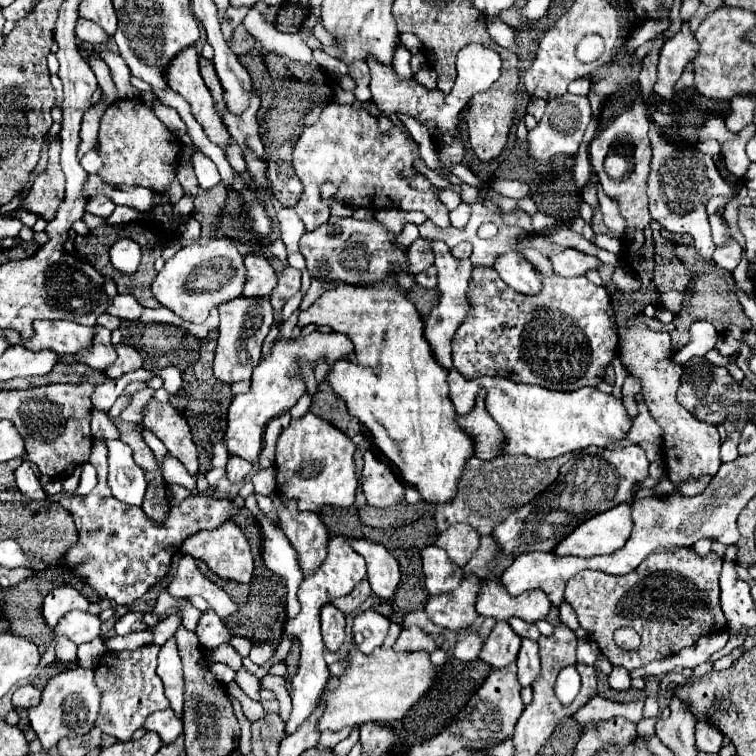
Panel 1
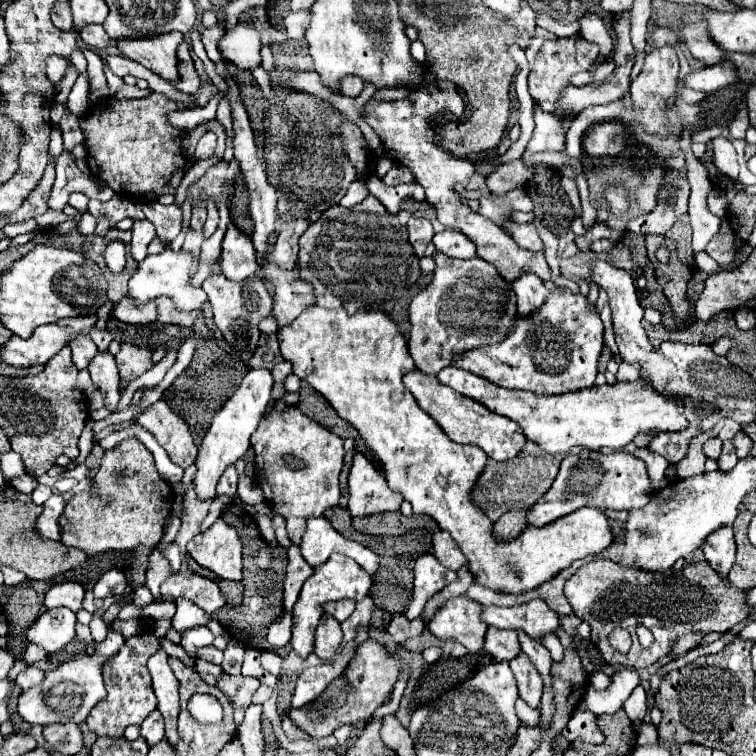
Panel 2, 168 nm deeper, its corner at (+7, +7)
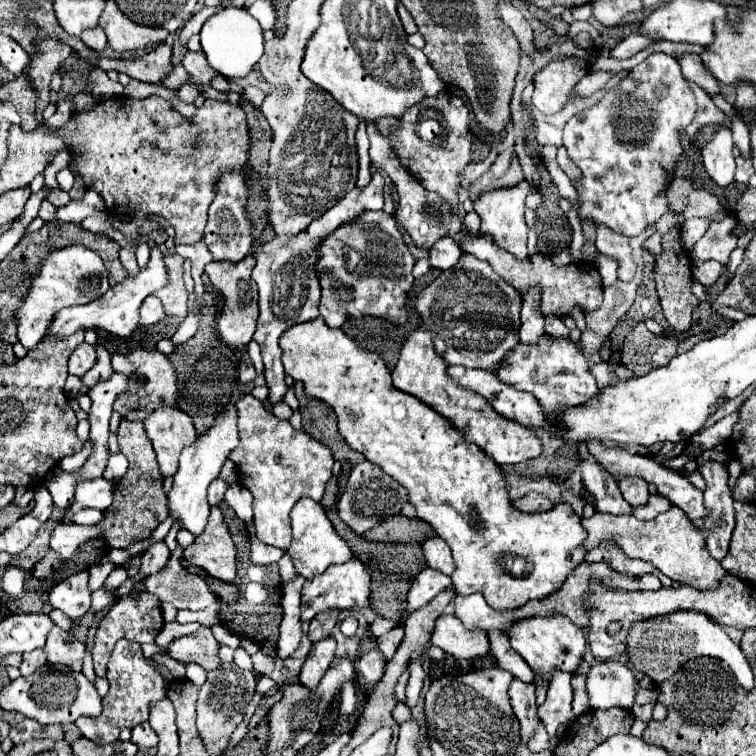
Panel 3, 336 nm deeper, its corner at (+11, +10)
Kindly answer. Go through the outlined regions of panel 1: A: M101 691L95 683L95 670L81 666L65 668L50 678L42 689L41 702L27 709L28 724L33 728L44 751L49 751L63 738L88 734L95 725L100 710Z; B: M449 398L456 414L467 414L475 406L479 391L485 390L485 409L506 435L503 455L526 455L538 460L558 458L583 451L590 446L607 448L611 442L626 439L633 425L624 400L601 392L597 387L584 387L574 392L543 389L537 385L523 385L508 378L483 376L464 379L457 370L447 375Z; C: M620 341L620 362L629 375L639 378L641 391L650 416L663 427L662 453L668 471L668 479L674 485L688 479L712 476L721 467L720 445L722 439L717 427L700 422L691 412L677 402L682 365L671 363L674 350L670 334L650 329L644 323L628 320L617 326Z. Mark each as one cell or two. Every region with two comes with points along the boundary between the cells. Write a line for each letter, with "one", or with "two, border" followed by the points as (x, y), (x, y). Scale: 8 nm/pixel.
A: one
B: one
C: one

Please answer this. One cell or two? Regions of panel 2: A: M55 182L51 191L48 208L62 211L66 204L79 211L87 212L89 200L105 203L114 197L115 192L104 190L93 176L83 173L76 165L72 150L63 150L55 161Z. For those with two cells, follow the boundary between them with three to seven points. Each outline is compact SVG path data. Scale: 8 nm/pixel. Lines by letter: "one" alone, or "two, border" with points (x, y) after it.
A: two, border (89, 199), (82, 192), (73, 191), (68, 196), (68, 203)

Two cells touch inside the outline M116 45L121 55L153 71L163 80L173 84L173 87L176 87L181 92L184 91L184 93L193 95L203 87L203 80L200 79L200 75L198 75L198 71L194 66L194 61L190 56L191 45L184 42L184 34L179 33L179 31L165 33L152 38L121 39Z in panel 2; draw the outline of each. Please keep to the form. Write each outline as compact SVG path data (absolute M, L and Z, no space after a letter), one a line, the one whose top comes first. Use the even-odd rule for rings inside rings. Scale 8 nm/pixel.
M175 31L152 38L121 39L116 45L121 55L176 85L181 79L177 52L183 42L184 34Z
M183 42L178 46L178 68L181 79L173 87L176 87L181 92L184 91L184 93L193 95L203 87L203 80L200 79L200 75L198 75L198 71L194 66L194 61L192 61L193 59L190 56L190 47L191 45L187 42Z

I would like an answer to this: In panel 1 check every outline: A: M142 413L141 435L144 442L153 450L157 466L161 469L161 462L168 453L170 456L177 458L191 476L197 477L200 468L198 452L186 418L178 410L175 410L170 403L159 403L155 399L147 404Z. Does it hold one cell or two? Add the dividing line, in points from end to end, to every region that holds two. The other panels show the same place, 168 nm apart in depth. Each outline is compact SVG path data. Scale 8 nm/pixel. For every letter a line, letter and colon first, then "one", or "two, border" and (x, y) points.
A: two, border (141, 427), (146, 427), (164, 445), (168, 452)

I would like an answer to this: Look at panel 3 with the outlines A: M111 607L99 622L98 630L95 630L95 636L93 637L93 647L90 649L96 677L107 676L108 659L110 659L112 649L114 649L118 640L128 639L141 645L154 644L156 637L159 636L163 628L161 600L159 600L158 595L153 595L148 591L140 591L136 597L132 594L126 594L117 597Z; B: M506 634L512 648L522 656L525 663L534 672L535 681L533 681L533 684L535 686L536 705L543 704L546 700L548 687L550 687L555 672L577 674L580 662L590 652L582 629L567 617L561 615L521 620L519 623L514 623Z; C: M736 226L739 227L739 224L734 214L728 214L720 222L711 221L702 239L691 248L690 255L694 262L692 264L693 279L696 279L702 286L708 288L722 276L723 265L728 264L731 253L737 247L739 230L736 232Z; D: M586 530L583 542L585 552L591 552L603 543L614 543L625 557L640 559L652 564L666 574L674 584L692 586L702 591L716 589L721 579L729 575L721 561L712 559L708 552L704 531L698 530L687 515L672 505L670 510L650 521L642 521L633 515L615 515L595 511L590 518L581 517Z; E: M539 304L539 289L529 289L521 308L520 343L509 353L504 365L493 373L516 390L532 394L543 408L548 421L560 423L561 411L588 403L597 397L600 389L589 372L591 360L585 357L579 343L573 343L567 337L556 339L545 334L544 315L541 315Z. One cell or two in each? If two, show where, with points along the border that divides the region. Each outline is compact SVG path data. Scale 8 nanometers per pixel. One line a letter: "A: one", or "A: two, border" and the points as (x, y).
A: one
B: one
C: two, border (694, 262), (697, 260), (713, 259), (723, 264)
D: one
E: two, border (545, 335), (534, 346), (520, 343)

